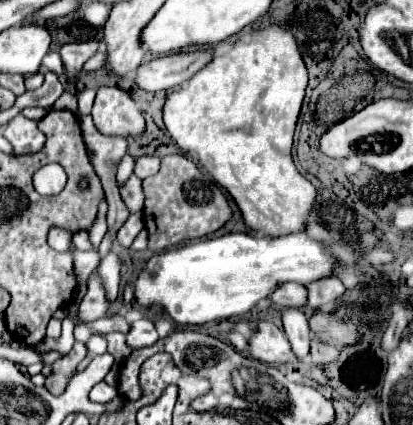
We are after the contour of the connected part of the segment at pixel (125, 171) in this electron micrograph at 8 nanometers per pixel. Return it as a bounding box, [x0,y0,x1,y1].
[116,154,135,186]

